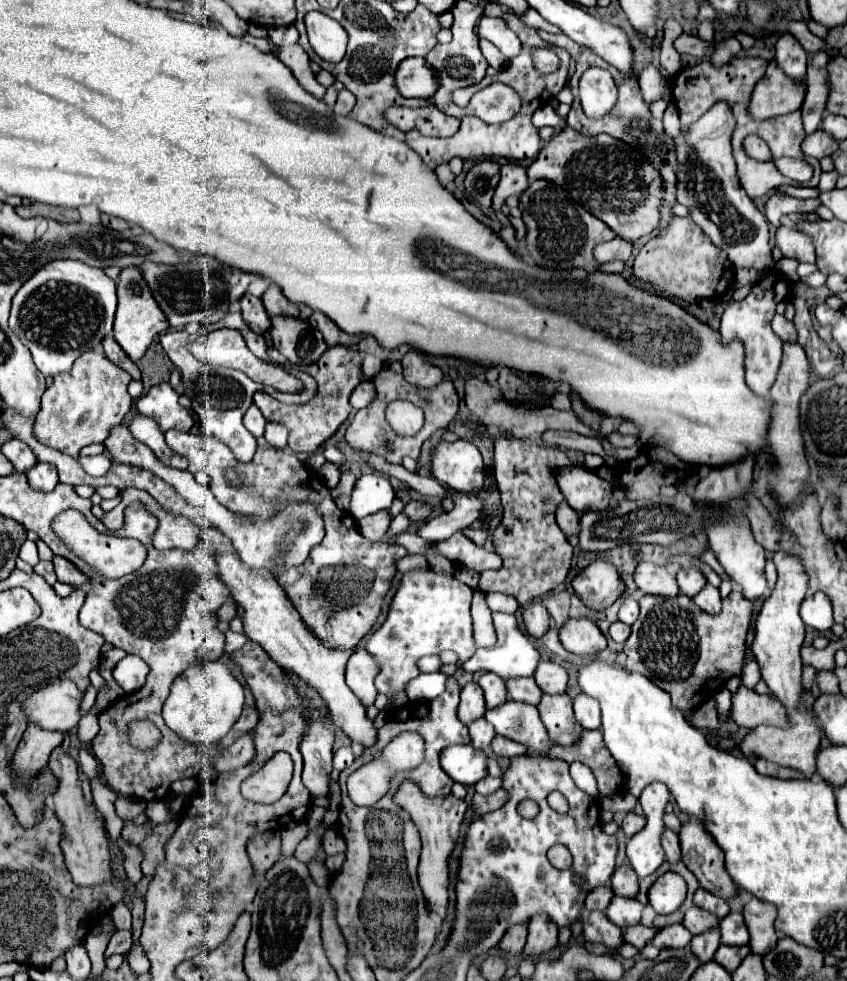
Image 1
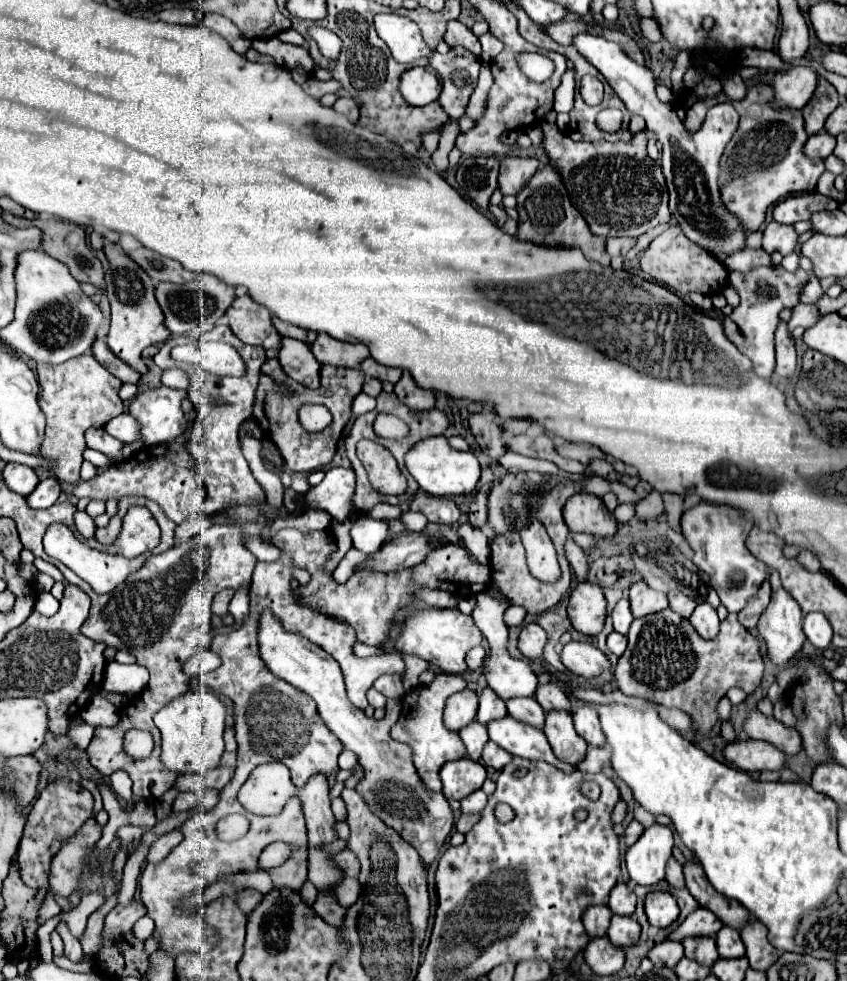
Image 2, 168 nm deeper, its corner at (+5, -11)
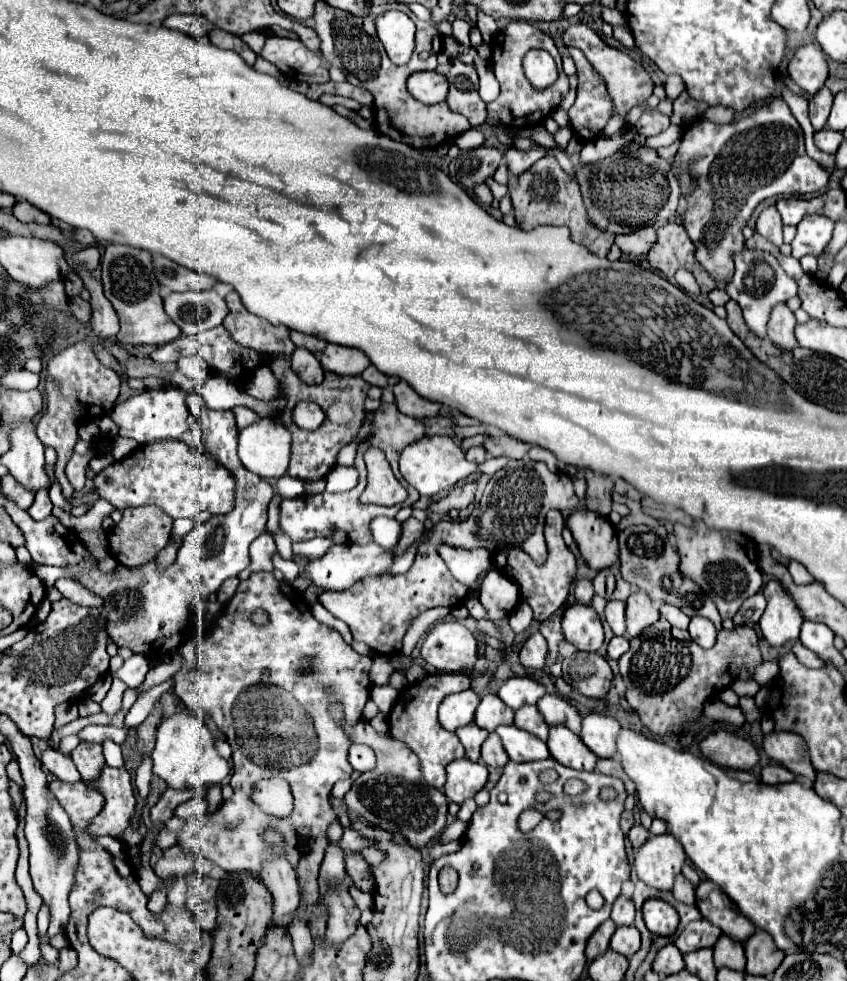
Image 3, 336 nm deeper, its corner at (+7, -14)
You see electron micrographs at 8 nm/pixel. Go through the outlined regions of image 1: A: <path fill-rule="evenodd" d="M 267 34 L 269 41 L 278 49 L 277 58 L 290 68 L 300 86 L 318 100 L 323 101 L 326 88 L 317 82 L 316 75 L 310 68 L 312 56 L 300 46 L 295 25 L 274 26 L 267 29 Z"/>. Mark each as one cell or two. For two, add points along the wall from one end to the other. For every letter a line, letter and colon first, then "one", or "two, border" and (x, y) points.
A: one

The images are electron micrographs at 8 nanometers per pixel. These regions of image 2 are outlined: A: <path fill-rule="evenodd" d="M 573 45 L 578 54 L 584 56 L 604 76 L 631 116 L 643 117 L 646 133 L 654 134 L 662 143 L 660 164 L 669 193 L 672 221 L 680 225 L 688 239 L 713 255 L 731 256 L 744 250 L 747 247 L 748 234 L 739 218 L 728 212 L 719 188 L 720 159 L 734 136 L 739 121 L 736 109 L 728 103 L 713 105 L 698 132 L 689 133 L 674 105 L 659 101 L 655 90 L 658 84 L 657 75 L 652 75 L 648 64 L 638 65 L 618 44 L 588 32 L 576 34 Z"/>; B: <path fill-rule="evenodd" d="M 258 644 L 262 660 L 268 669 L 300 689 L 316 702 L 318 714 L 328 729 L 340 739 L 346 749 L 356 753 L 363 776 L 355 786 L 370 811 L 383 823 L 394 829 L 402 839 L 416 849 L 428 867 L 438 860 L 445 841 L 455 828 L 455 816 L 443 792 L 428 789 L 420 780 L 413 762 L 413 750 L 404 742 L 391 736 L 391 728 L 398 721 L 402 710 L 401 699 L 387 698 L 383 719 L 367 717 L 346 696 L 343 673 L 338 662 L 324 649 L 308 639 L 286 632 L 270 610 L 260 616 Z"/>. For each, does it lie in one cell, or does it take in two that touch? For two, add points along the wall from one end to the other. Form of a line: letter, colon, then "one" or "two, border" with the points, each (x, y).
A: one
B: one

